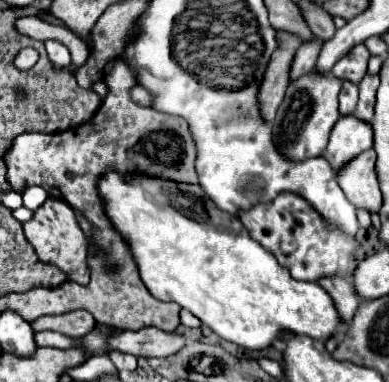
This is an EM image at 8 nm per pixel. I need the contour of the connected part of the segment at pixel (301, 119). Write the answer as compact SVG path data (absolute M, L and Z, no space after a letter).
M309 72L289 84L289 92L285 94L277 116L271 122L273 142L277 144L281 154L291 156L293 160L305 160L323 154L325 144L329 140L329 132L339 116L339 88L341 80L337 76L323 76L319 72Z

